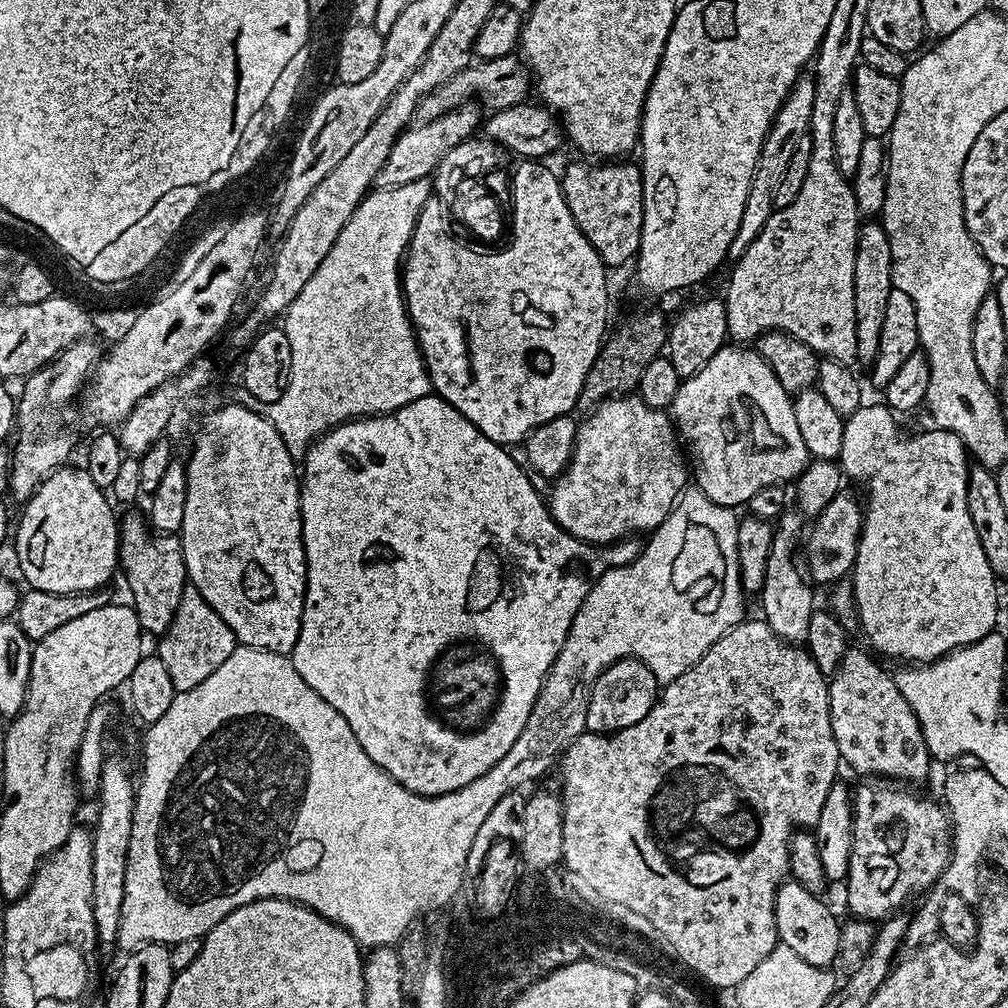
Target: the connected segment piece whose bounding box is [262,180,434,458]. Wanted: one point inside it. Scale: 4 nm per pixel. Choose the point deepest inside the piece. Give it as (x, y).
(353, 351)

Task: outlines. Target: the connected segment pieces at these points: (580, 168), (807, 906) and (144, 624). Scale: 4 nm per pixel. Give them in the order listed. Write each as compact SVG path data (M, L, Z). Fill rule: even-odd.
M587 161L572 163L562 172L564 197L570 206L570 214L574 214L574 222L578 222L578 230L592 243L600 260L609 269L620 268L631 261L640 250L642 242L642 218L644 217L644 177L635 163L602 162L600 166L587 166Z
M785 879L776 891L774 918L776 919L776 934L779 943L790 946L802 962L810 962L810 966L831 969L837 963L838 938L841 921L820 901L815 892L806 890L797 880Z
M128 512L119 517L120 559L119 571L124 571L124 580L132 591L130 607L138 614L138 622L145 633L153 638L164 635L164 631L174 622L174 613L178 611L178 602L189 587L186 558L176 534L157 534L143 515Z

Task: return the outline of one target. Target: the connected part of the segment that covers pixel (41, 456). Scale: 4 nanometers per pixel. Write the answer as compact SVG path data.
M85 338L74 342L69 348L63 348L61 352L44 368L32 373L23 381L24 389L18 392L16 404L16 423L14 425L14 441L16 445L10 448L10 475L8 477L7 491L19 502L27 502L38 490L38 486L50 473L58 468L63 468L69 463L72 456L72 447L76 444L76 436L64 425L64 419L68 416L68 407L73 407L74 401L79 397L86 381L91 377L95 367L102 359L102 348Z

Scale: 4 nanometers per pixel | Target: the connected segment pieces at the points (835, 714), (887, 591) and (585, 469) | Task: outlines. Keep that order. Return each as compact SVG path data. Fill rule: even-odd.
M856 646L849 647L847 654L842 658L839 670L828 682L830 726L834 730L834 742L840 751L840 759L847 767L849 764L860 778L887 778L897 782L924 780L928 776L930 757L922 726L914 710L910 710L910 702L902 698L902 690L898 690L895 675L891 671L888 673L879 664L881 661L871 651L868 652L863 652Z
M888 410L883 411L874 413L865 424L863 411L858 411L844 420L843 471L845 473L854 471L856 464L860 468L869 468L872 471L872 477L868 480L868 504L866 500L862 508L864 525L860 527L858 552L850 573L854 612L858 620L860 616L860 624L864 627L869 642L873 644L871 647L881 657L893 656L896 660L904 660L900 662L931 662L940 659L947 652L953 652L956 648L976 644L986 634L993 632L997 627L996 584L998 584L998 580L990 570L990 562L986 562L986 550L982 550L982 542L974 530L974 522L970 520L970 506L966 504L970 453L964 446L964 439L956 432L946 432L942 428L933 427L932 432L920 432L917 436L912 436L907 440L906 437L900 436L899 430L896 429L896 424L892 421L894 419L893 413ZM863 432L865 432L864 441L861 442L860 449L856 452L856 436L862 435Z
M621 394L603 400L585 416L588 417L579 421L576 430L572 461L553 483L556 484L552 488L552 500L550 496L553 520L574 538L593 546L612 544L629 534L651 533L670 515L690 480L690 468L684 465L685 453L671 415L659 408L646 406L639 395Z

